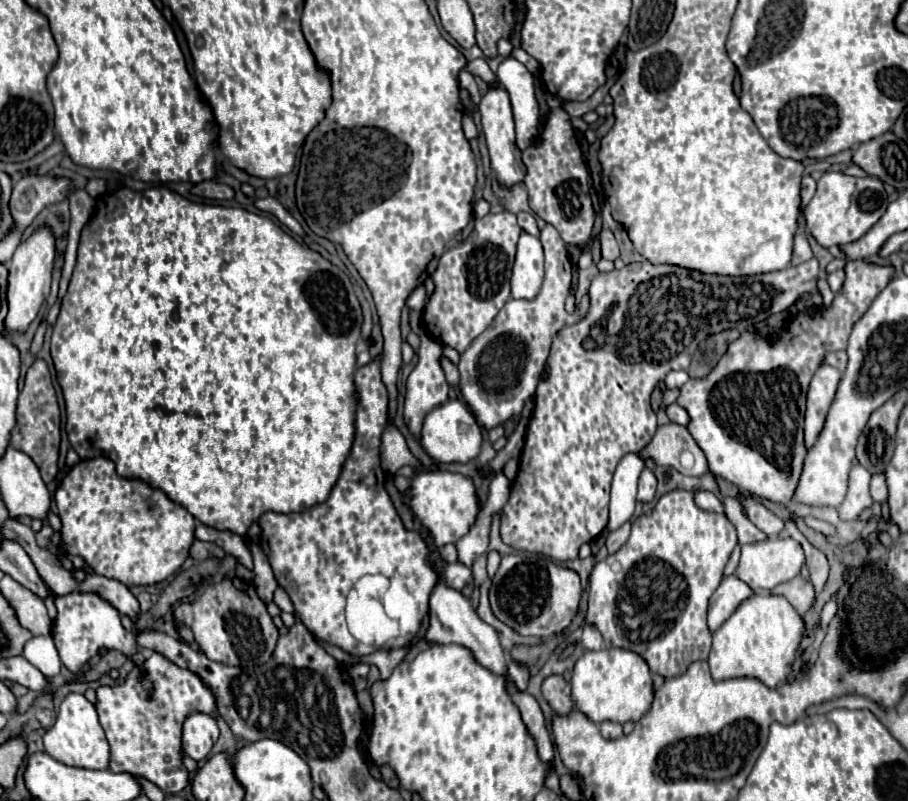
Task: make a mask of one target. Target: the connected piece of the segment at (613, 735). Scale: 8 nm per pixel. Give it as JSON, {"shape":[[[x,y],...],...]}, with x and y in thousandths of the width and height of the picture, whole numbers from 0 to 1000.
{"shape":[[[665,900],[661,905],[661,913],[667,923],[681,923],[685,918],[685,905],[683,903],[676,903],[676,900]]]}

